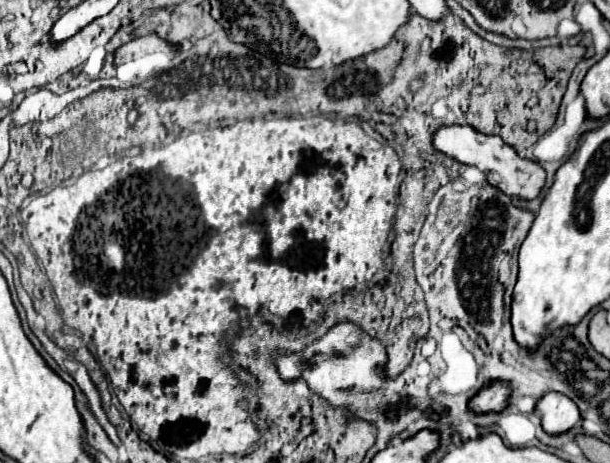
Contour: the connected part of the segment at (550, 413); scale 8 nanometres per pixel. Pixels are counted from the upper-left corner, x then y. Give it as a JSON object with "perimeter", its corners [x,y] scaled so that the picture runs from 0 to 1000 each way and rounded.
{"perimeter":[[[892,849],[879,866],[879,888],[885,888],[889,922],[895,935],[925,935],[951,914],[948,879],[921,849]]]}

